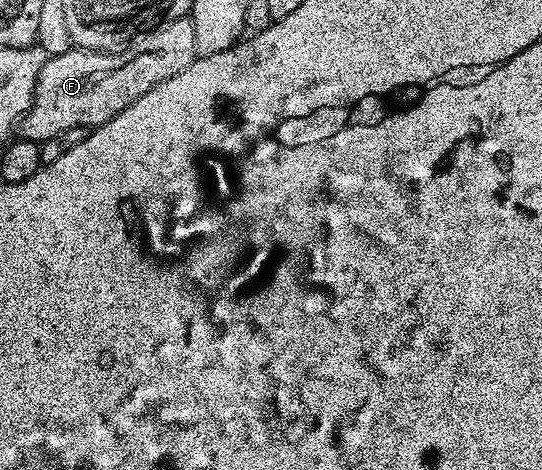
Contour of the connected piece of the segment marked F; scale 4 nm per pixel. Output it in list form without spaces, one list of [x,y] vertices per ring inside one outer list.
[[[185,17],[160,21],[141,31],[127,47],[123,48],[122,54],[111,51],[97,53],[73,49],[61,55],[45,58],[42,69],[38,73],[36,92],[30,109],[18,124],[19,138],[42,144],[50,138],[60,138],[64,131],[74,129],[75,126],[98,128],[118,113],[122,113],[122,109],[134,105],[134,101],[138,101],[142,93],[150,93],[150,89],[174,77],[174,73],[182,73],[182,69],[186,69],[186,65],[190,65],[197,57],[194,45],[194,25],[191,18]]]

